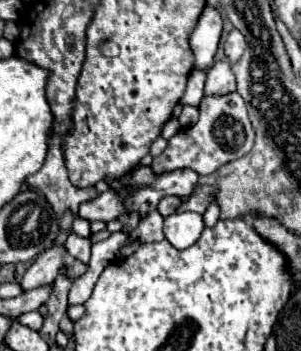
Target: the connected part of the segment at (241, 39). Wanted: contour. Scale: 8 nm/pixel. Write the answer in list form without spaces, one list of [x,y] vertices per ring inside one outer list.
[[[231,30],[231,34],[227,36],[225,40],[225,54],[231,62],[237,62],[241,56],[243,56],[243,50],[245,50],[247,42],[245,42],[245,36],[239,32],[239,30]]]

